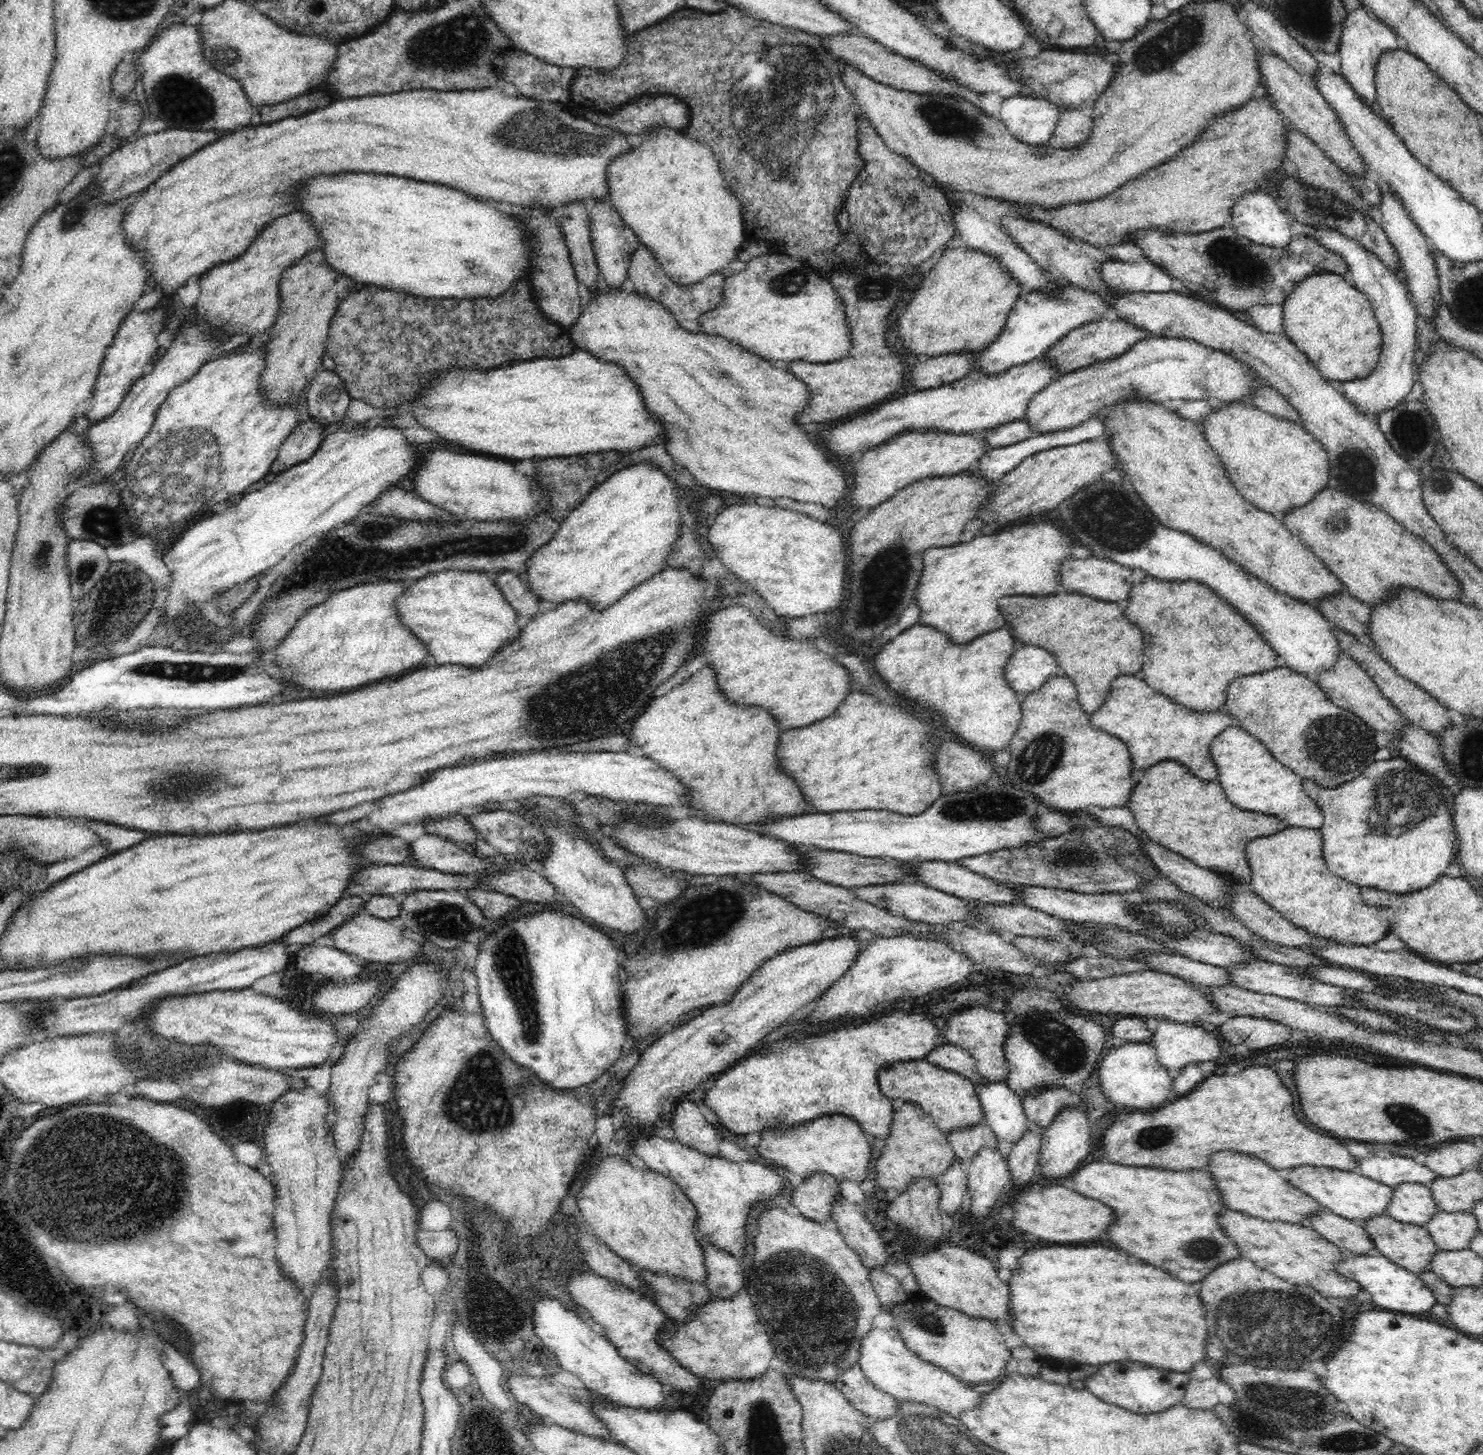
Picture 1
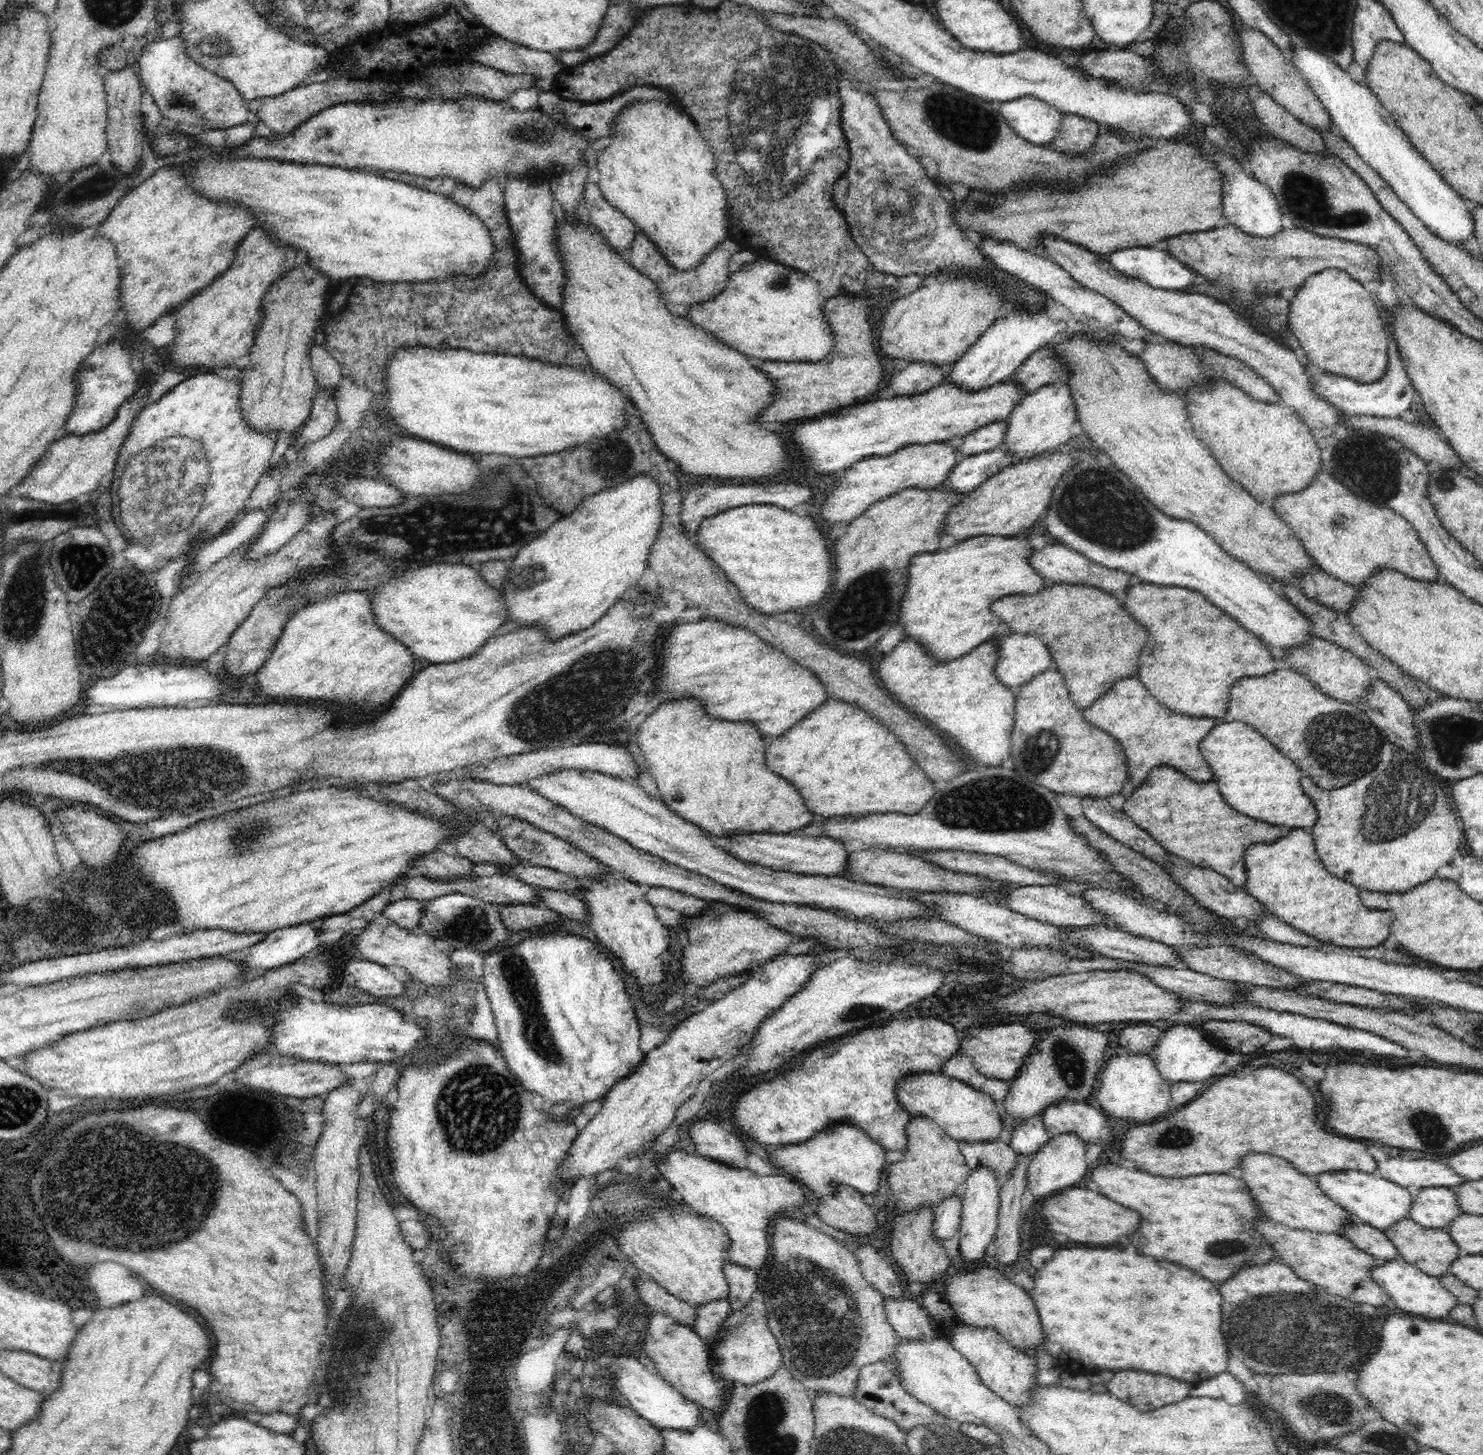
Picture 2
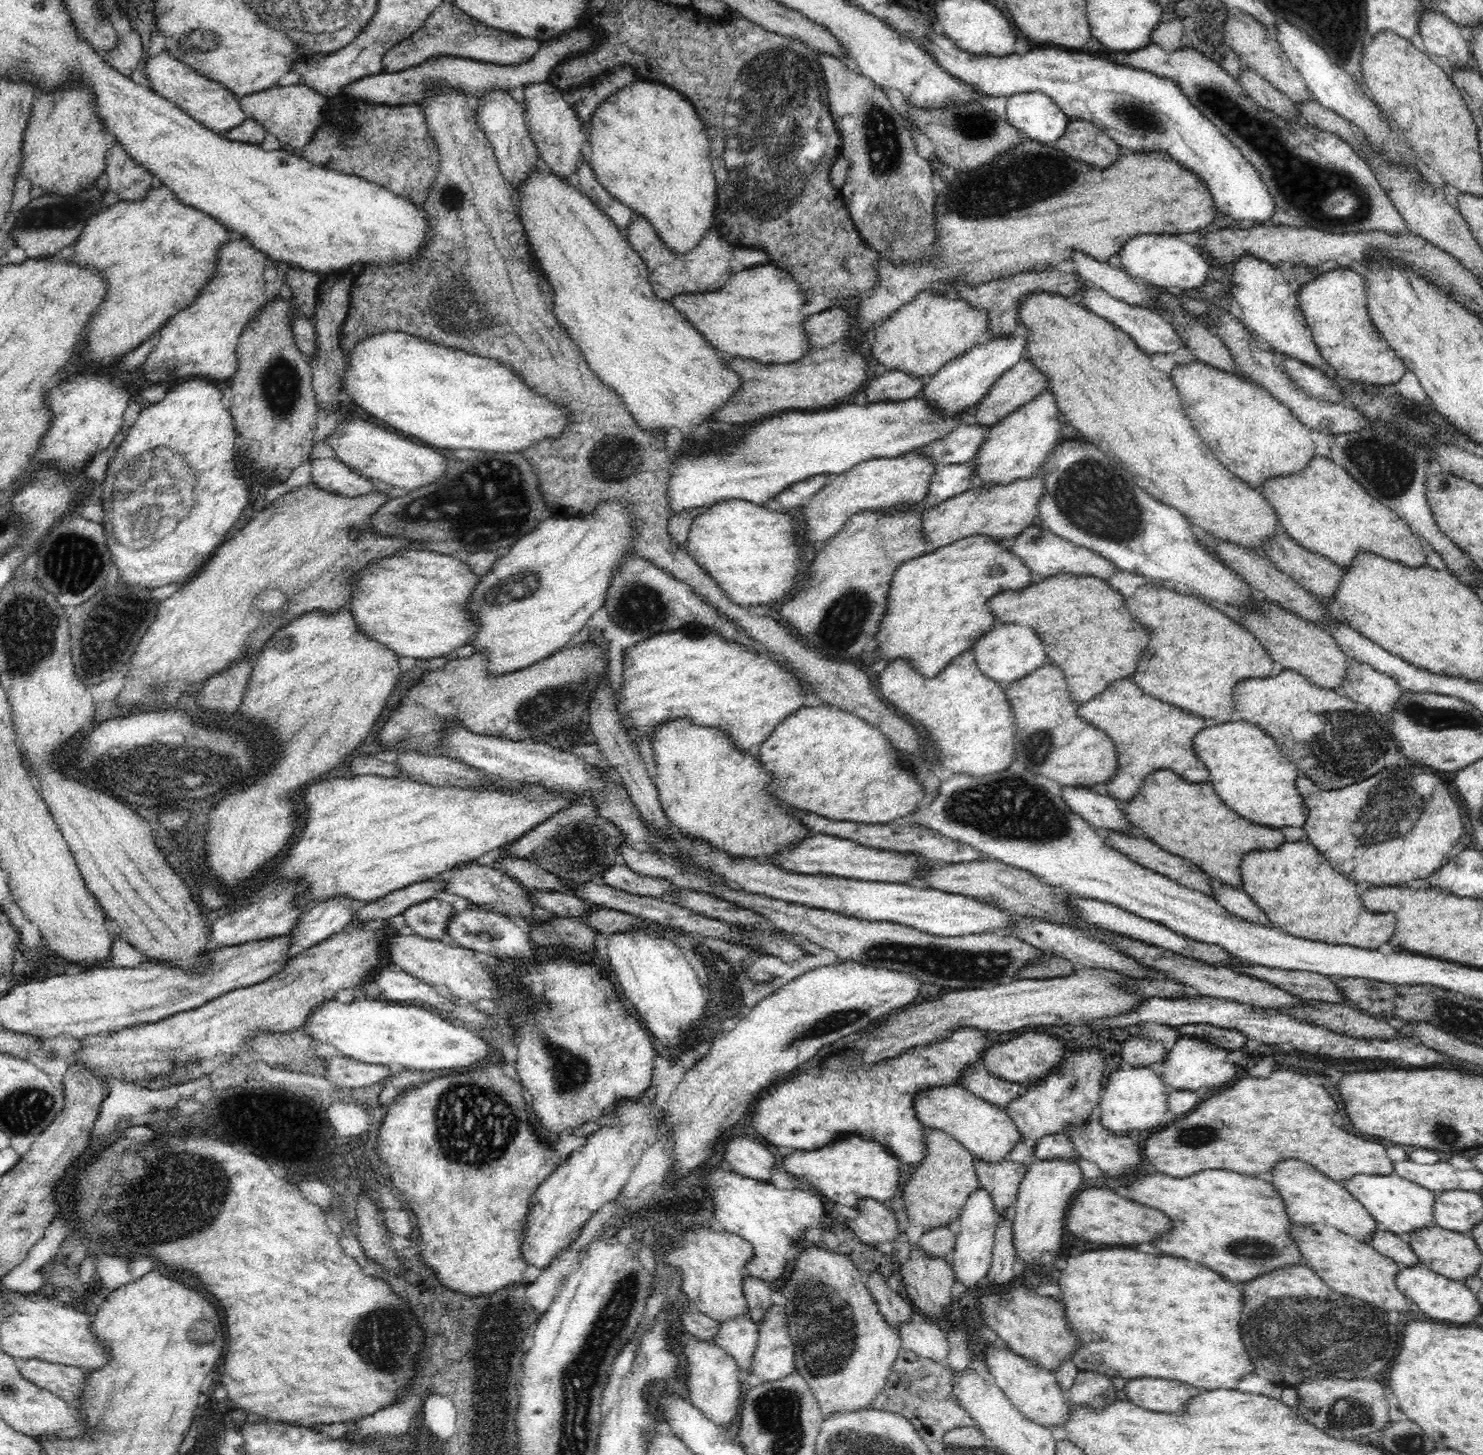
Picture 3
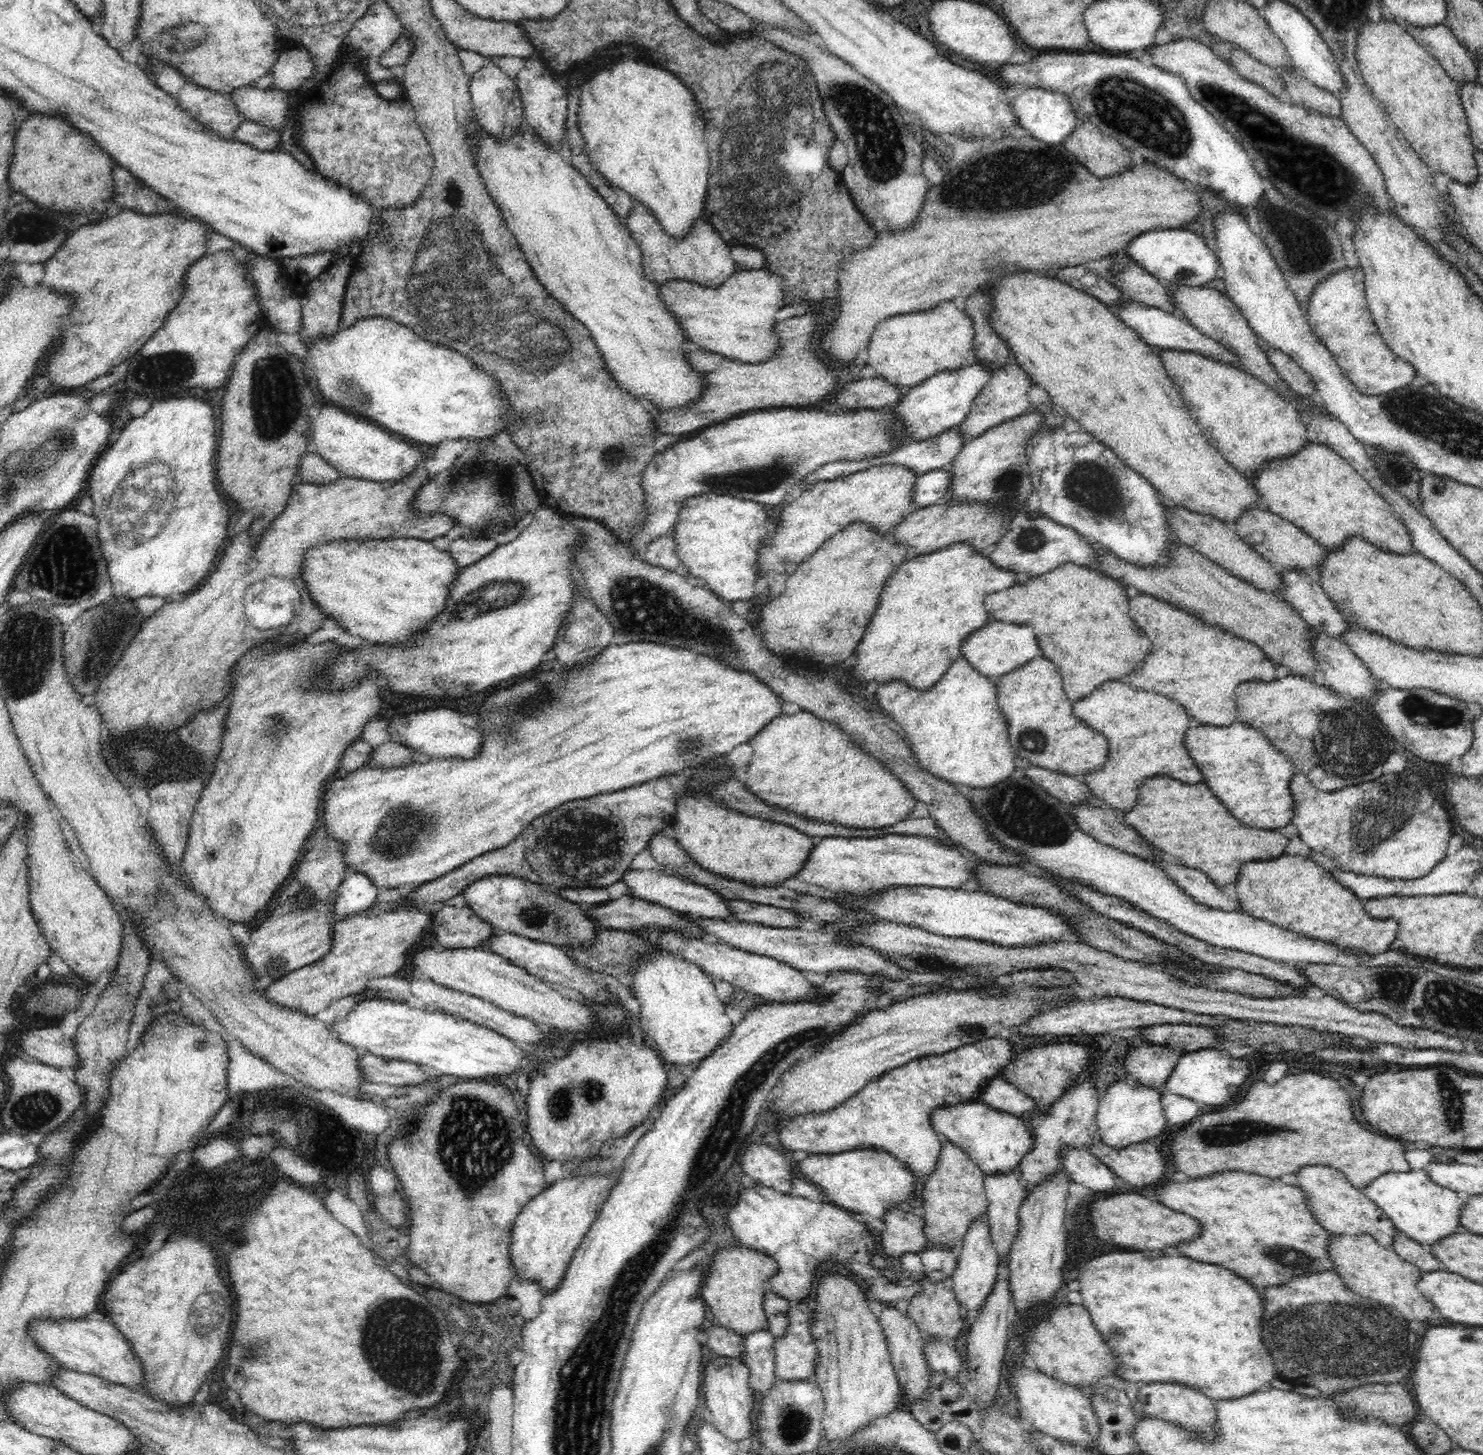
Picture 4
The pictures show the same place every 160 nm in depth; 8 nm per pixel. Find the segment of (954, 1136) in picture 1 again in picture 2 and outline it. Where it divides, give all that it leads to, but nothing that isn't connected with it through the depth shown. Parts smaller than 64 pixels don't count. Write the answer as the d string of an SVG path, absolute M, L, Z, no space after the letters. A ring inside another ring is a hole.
M1005 1138L996 1142L959 1142L959 1146L971 1169L980 1165L990 1167L1001 1184L1009 1177L1017 1157Z

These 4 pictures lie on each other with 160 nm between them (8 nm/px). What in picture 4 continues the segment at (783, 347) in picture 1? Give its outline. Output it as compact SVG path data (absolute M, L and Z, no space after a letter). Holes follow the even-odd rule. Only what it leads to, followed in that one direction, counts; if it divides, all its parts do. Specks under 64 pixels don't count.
M767 268L735 271L718 287L670 278L662 286L658 286L658 294L664 300L665 308L676 317L686 340L699 344L704 351L742 362L760 362L760 358L768 358L768 354L771 354L768 350L772 350L772 334L768 334L768 330L772 330L772 322L776 322L776 312L787 305L784 304L786 294L781 288L780 277Z

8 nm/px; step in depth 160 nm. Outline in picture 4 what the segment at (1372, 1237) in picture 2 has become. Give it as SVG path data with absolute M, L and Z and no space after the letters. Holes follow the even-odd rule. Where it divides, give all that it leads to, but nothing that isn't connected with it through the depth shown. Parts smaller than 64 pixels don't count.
M1402 1232L1396 1234L1394 1245L1390 1247L1400 1258L1415 1263L1424 1273L1444 1271L1444 1265L1432 1254L1430 1245L1416 1242Z

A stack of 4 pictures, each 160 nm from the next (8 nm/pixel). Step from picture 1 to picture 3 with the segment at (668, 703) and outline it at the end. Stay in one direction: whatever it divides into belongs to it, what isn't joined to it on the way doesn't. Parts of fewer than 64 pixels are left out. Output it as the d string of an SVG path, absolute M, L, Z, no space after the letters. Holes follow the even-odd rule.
M676 718L658 726L651 744L656 762L658 800L672 826L682 835L708 841L730 857L750 857L759 862L768 862L772 855L812 836L812 832L794 814L788 814L790 808L782 806L780 800L772 798L772 794L766 790L772 782L772 774L761 766L754 750L749 752L736 748L728 737L728 731L712 726L697 726L684 718Z

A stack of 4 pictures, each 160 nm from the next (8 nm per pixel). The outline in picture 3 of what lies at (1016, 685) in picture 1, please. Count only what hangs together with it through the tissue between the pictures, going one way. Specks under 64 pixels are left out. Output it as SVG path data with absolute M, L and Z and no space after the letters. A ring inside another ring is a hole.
M995 626L988 631L988 634L980 636L976 641L972 649L976 665L984 674L988 675L988 678L992 678L1004 688L1018 678L1028 676L1038 666L1048 662L1040 638L1034 634L1034 630L1030 630L1026 626L1024 628L1020 628L1020 626Z

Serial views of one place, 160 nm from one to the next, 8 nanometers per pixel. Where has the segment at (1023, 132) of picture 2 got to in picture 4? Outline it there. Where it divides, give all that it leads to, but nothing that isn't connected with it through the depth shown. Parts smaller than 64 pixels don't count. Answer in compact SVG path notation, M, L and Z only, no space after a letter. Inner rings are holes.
M1029 87L1013 99L1013 112L1019 126L1036 140L1046 144L1063 144L1076 130L1079 116L1072 107L1071 99L1062 91L1044 90L1043 87Z

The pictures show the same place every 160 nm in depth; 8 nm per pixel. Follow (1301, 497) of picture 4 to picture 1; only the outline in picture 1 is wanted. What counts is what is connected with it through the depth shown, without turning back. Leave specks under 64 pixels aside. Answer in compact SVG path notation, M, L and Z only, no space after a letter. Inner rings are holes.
M1326 486L1310 502L1300 508L1288 510L1281 517L1287 529L1304 543L1341 580L1345 591L1352 597L1376 607L1388 601L1399 589L1418 590L1434 599L1460 601L1463 591L1456 575L1448 570L1440 555L1424 539L1406 530L1386 512L1370 503L1352 499L1341 490Z

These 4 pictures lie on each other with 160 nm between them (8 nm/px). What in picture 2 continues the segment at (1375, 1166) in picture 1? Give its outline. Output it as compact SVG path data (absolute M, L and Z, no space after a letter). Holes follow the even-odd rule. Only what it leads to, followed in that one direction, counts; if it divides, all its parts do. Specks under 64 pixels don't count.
M1400 1157L1388 1158L1378 1162L1376 1175L1395 1182L1398 1186L1417 1191L1428 1187L1446 1187L1456 1190L1465 1178L1456 1174L1440 1158L1435 1160L1400 1160Z

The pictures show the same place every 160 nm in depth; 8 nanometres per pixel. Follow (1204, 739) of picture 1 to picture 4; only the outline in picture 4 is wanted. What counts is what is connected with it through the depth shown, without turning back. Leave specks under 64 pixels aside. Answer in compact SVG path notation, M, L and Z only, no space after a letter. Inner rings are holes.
M1106 682L1100 690L1092 692L1086 700L1076 702L1074 714L1082 718L1084 722L1088 722L1090 728L1102 732L1110 742L1108 760L1105 759L1106 764L1098 772L1088 771L1082 776L1089 792L1100 802L1107 802L1118 810L1122 810L1122 813L1127 813L1138 800L1138 784L1144 778L1150 778L1156 774L1166 774L1186 784L1202 782L1200 770L1196 770L1196 764L1192 762L1192 758L1188 758L1188 750L1184 750L1184 730L1190 728L1192 718L1188 718L1188 714L1184 714L1184 710L1180 710L1180 706L1176 706L1176 702L1172 702L1170 698L1164 698L1154 692L1142 692L1142 690L1134 692L1128 684L1122 684L1122 682Z

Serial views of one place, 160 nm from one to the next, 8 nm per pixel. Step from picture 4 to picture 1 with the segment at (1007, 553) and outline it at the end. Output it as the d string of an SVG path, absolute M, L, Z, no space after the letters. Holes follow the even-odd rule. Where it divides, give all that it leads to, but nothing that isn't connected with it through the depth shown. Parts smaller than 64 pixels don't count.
M1070 556L1060 566L1058 592L1076 592L1076 594L1084 594L1084 596L1090 596L1090 598L1096 598L1096 600L1104 600L1104 602L1128 600L1130 588L1135 584L1130 579L1130 574L1132 574L1132 569L1108 559L1096 556L1076 559Z

